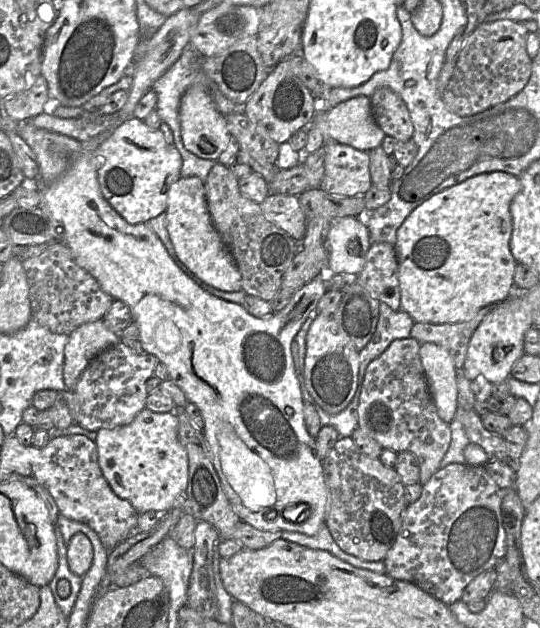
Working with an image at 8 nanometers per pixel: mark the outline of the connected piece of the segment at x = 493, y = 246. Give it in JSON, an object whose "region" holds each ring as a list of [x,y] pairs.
{"region":[[[503,171],[482,173],[470,177],[463,182],[448,187],[435,194],[417,208],[405,219],[397,230],[395,252],[398,261],[398,280],[400,285],[400,307],[407,312],[417,323],[453,324],[469,321],[484,307],[496,306],[507,299],[513,292],[513,276],[517,262],[510,251],[510,238],[512,233],[512,216],[510,205],[521,189],[520,179],[517,176]]]}

